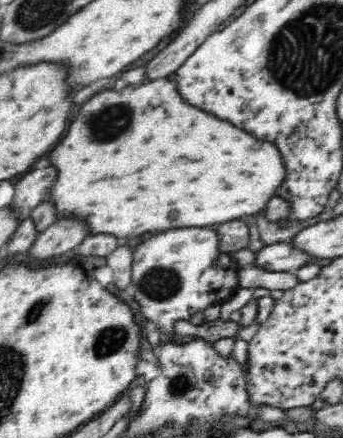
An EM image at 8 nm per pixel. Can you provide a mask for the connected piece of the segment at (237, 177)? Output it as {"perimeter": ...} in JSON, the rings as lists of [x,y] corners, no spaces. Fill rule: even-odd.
{"perimeter":[[[158,79],[149,83],[141,82],[139,86],[128,86],[120,92],[111,91],[95,93],[89,100],[81,103],[77,112],[73,114],[65,136],[57,142],[57,146],[49,152],[47,160],[49,166],[55,170],[55,182],[48,188],[45,200],[50,202],[55,209],[56,220],[59,218],[73,218],[81,220],[87,226],[89,236],[97,234],[109,234],[115,238],[125,238],[125,236],[139,236],[145,232],[167,232],[173,228],[189,228],[189,226],[212,226],[221,224],[221,222],[238,219],[243,214],[257,214],[265,206],[267,198],[275,196],[275,188],[283,180],[285,167],[281,164],[279,152],[271,144],[263,144],[255,138],[251,138],[247,132],[225,124],[221,120],[215,120],[213,116],[207,116],[187,104],[183,104],[175,89],[175,82],[171,80]]]}

